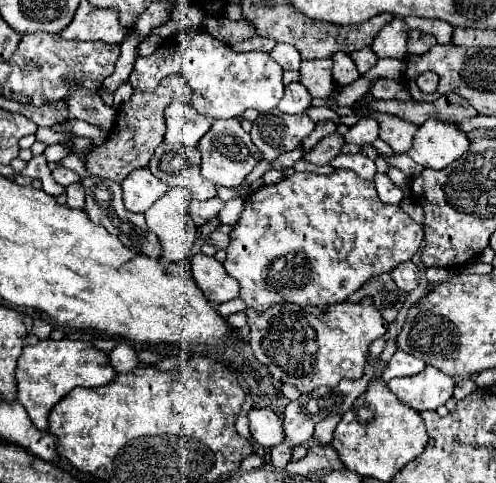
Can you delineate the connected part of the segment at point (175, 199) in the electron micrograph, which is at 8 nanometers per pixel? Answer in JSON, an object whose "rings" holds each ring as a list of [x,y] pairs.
{"rings":[[[170,188],[146,212],[146,224],[158,236],[166,260],[180,262],[194,246],[198,228],[190,218],[190,200],[186,188]]]}

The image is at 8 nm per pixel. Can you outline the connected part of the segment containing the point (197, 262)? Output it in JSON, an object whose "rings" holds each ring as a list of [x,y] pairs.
{"rings":[[[202,252],[196,254],[192,258],[192,274],[198,288],[212,304],[222,304],[238,298],[240,292],[238,282],[230,278],[230,274],[226,274],[224,266],[216,258],[206,256]]]}

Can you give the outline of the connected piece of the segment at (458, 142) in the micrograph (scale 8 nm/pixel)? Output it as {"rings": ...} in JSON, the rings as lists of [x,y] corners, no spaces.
{"rings":[[[432,118],[418,128],[408,156],[424,168],[442,170],[460,158],[468,148],[470,140],[466,132],[458,128],[458,124]]]}

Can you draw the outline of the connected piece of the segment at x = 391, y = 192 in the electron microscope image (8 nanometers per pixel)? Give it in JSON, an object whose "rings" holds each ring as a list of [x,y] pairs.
{"rings":[[[376,173],[374,186],[376,186],[380,200],[386,202],[386,204],[400,204],[404,199],[403,191],[398,190],[396,185],[391,180],[388,180],[386,174]]]}

